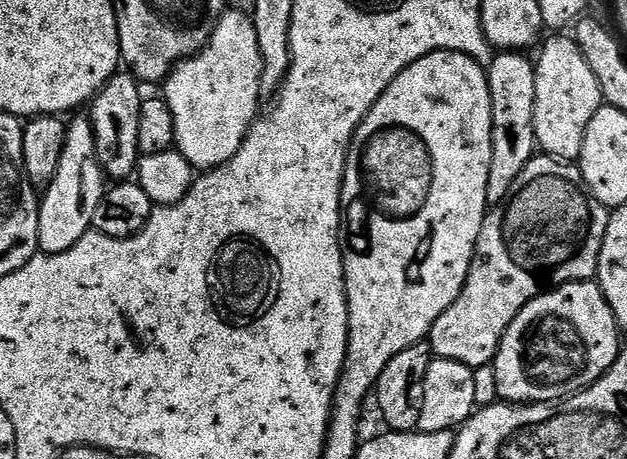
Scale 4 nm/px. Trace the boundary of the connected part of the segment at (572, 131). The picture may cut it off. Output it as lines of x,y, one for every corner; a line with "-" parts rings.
552,34
539,45
540,57
535,57
534,134
539,151
565,162
579,161
590,118
598,114
604,95
590,70
590,62
582,54
575,39
568,34

